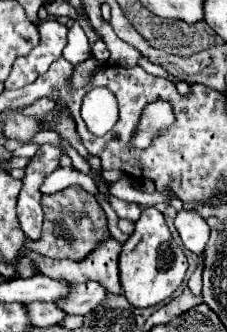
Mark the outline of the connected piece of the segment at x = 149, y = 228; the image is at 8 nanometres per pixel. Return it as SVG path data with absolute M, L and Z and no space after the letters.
M142 208L142 216L134 222L134 232L122 246L120 254L120 282L128 302L136 308L146 308L164 302L182 284L186 268L188 260L182 248L172 242L172 234L166 226L164 214L156 208Z

